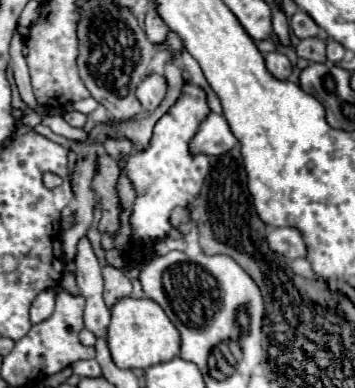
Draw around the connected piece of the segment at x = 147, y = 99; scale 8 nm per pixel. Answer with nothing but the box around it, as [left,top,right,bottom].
[137,74,167,112]

